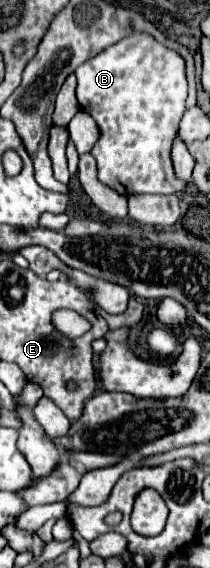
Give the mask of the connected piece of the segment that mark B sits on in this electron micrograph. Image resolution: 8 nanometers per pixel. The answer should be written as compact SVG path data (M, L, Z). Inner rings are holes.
M134 31L128 37L120 39L118 43L102 49L92 59L84 61L76 69L78 87L76 97L80 109L90 113L98 127L100 139L92 149L92 155L98 161L98 179L116 189L122 195L132 193L180 193L190 183L182 181L174 175L172 161L170 161L170 147L174 137L178 135L178 123L186 109L186 63L184 59L164 45L160 45L152 35Z

